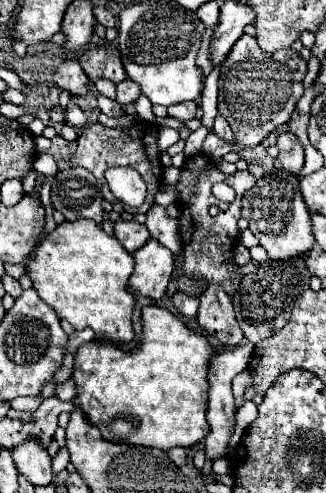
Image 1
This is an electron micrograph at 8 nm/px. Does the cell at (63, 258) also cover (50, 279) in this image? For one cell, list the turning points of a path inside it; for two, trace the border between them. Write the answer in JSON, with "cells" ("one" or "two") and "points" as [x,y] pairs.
{"cells":"one","points":[[51,265]]}

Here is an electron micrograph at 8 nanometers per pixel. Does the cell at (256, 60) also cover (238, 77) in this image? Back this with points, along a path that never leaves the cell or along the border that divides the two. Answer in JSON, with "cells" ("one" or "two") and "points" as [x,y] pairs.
{"cells":"one","points":[[238,70]]}

